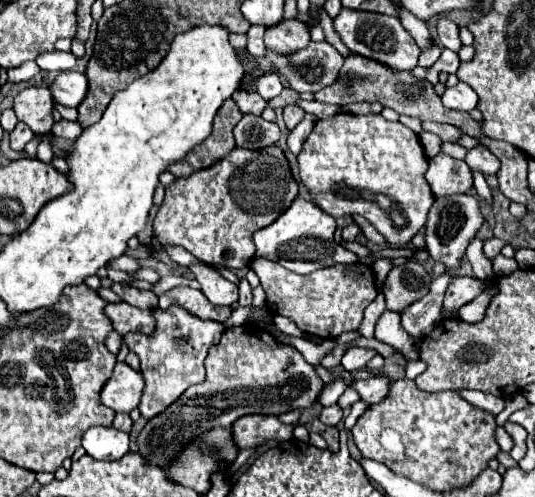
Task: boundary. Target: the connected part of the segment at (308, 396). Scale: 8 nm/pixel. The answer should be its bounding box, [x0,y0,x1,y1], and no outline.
[137,324,323,466]

